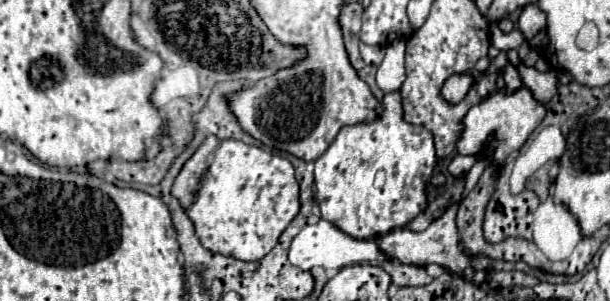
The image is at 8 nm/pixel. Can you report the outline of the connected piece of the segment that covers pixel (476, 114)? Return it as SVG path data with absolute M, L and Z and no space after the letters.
M521 88L519 92L515 92L511 96L505 96L505 92L499 90L499 92L491 94L489 98L485 98L481 104L473 106L467 112L467 116L463 118L465 130L463 130L463 134L461 134L459 142L457 142L457 150L459 150L459 154L477 154L483 148L483 142L487 140L487 136L491 132L495 132L495 142L493 142L495 156L493 156L493 162L503 164L505 158L513 150L519 150L525 144L529 134L541 124L543 116L545 116L545 106L535 102L527 88Z

